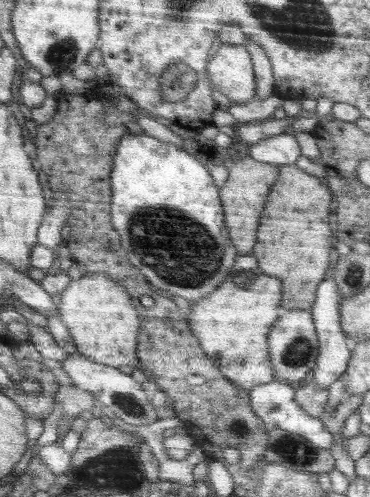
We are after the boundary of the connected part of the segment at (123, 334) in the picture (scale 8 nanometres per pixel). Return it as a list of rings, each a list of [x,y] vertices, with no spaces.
[[[104,272],[88,274],[61,294],[61,319],[70,327],[81,354],[96,362],[121,368],[138,363],[142,320],[125,284]]]

